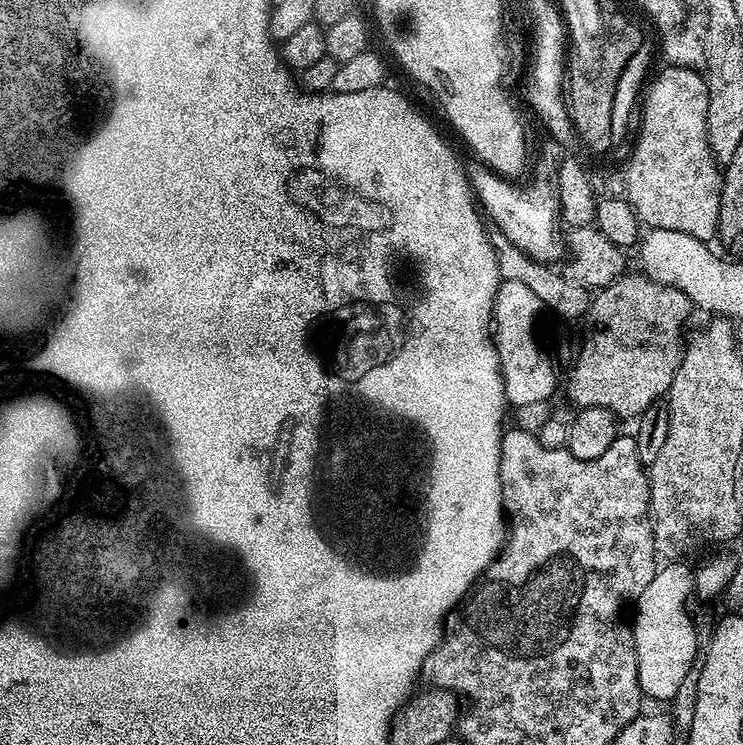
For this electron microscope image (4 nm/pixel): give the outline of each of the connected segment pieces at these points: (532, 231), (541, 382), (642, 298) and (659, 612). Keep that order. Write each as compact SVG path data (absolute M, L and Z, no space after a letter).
M554 139L544 140L537 154L535 151L530 170L532 184L528 186L516 186L513 181L493 172L487 164L479 162L472 162L472 165L469 163L466 171L479 205L489 221L494 222L498 228L496 230L532 260L554 264L561 261L566 252L566 244L558 228L560 227L558 174L561 162L566 158L566 148Z
M501 281L493 304L493 344L499 354L505 401L513 407L549 401L556 388L554 364L551 358L540 350L540 342L536 336L540 314L543 312L541 299L535 297L535 293L522 282Z
M643 274L621 275L613 284L599 289L588 305L588 333L579 345L576 359L571 361L572 373L568 376L568 396L577 409L605 408L621 421L640 417L652 404L667 397L668 387L684 357L686 332L684 323L694 312L694 305L682 290L660 284Z
M668 562L657 567L650 586L634 601L636 617L630 620L630 627L638 662L638 682L647 699L649 696L652 700L671 702L695 658L698 628L692 625L692 616L688 613L688 590L690 594L694 572L686 565Z

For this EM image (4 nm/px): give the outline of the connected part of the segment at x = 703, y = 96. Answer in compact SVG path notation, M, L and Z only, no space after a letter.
M662 68L644 100L640 137L626 167L632 178L627 184L633 184L641 225L682 231L708 242L717 235L722 179L718 161L708 147L708 83L694 69Z

